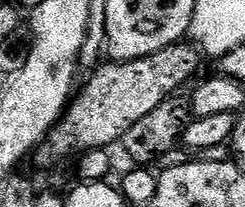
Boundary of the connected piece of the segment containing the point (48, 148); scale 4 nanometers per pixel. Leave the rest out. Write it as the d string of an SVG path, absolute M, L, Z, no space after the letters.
M178 42L163 46L163 50L155 50L155 54L138 60L102 63L88 73L89 81L85 89L82 92L80 89L70 99L61 119L37 145L31 160L41 168L53 168L72 152L89 152L92 148L120 145L135 122L151 114L155 106L163 106L163 102L174 99L184 84L192 85L198 79L201 60L202 53L192 43Z

